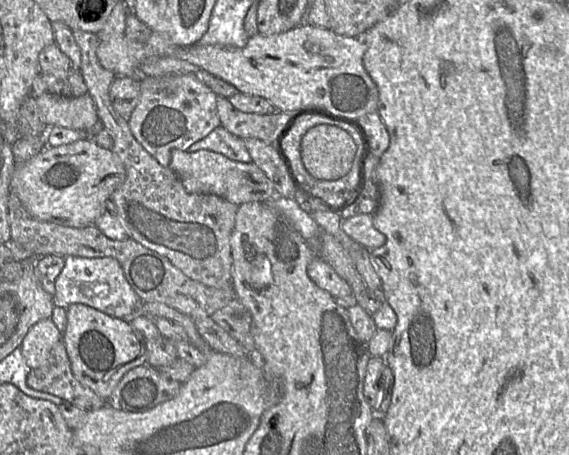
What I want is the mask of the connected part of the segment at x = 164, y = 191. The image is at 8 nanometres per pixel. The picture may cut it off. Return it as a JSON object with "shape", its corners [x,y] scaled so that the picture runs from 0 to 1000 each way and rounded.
{"shape":[[[144,66],[128,68],[128,77],[142,108],[141,156],[155,207],[165,222],[179,279],[199,292],[199,332],[220,367],[221,391],[195,437],[225,519],[292,565],[343,618],[378,633],[406,626],[404,521],[420,451],[381,429],[329,422],[311,385],[297,367],[285,365],[251,325],[234,299],[223,262],[209,253],[197,233],[193,191],[206,165],[185,152],[172,132],[174,77]]]}

